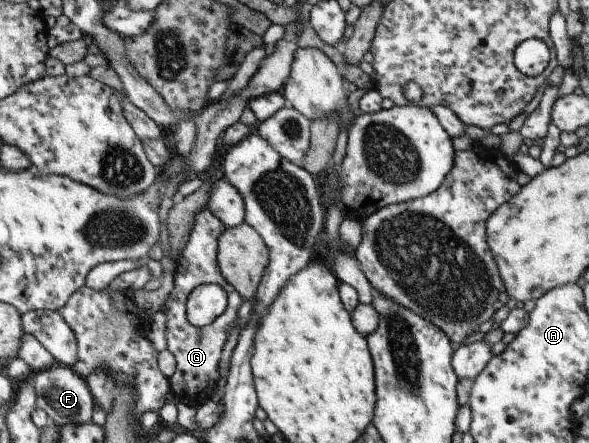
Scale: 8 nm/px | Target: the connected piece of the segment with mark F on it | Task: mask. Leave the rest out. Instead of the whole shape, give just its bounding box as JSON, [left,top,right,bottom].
[30,363,94,426]

